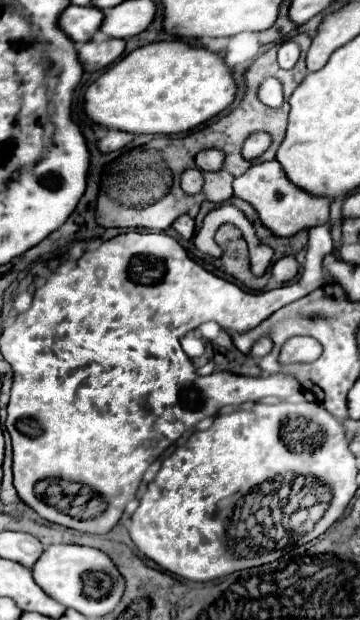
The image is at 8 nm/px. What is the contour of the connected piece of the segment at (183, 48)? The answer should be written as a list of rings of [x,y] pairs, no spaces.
[[[164,40],[132,50],[92,82],[84,94],[84,114],[94,124],[130,134],[182,134],[226,110],[234,102],[234,94],[232,74],[216,52],[192,48],[182,40]]]

